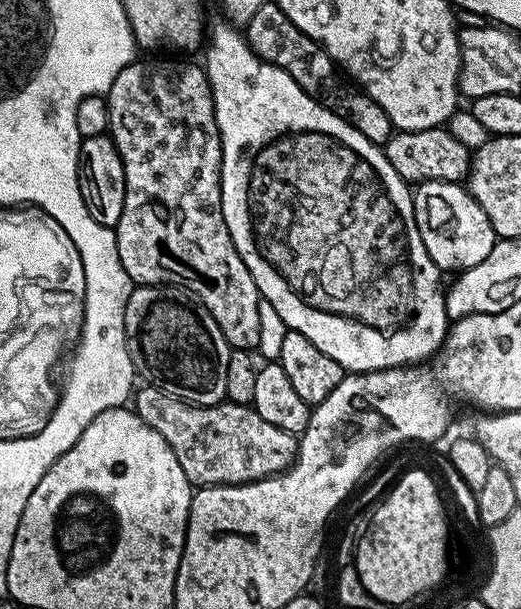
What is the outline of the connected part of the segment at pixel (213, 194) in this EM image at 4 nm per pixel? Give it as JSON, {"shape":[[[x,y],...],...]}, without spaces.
{"shape":[[[146,57],[141,61],[129,63],[120,73],[116,73],[116,81],[112,81],[109,91],[104,98],[110,114],[109,136],[114,140],[116,149],[120,153],[120,161],[124,165],[124,181],[126,182],[126,196],[124,197],[124,213],[120,213],[120,221],[116,228],[118,233],[118,248],[120,261],[124,269],[128,269],[128,277],[138,285],[181,285],[199,303],[203,303],[212,313],[216,325],[220,325],[220,333],[230,342],[235,351],[253,352],[260,341],[260,314],[258,303],[260,296],[256,289],[256,281],[252,281],[252,273],[248,273],[248,265],[236,253],[236,245],[232,245],[232,237],[228,233],[228,225],[224,221],[222,212],[222,146],[220,133],[216,125],[214,112],[214,90],[205,70],[194,63],[185,63],[182,57]]]}

